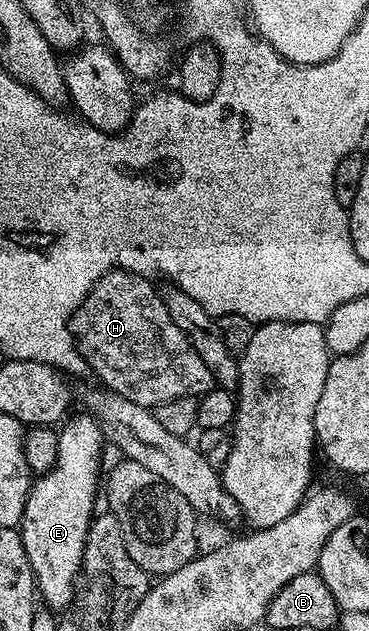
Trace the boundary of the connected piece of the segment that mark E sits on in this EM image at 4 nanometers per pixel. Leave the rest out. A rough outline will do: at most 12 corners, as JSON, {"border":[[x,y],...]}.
{"border":[[63,425],[18,525],[39,599],[67,609],[94,519],[105,438]]}

